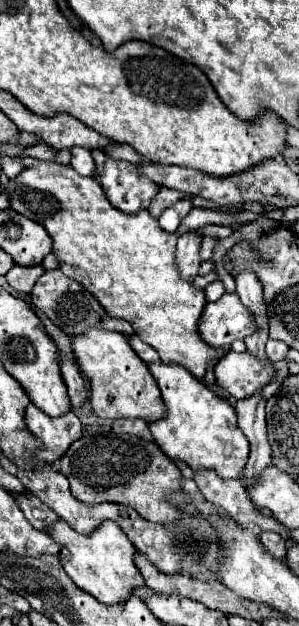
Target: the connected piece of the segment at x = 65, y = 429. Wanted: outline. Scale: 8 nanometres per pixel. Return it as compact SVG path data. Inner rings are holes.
M34 404L26 408L26 424L30 432L44 442L44 448L38 452L38 458L52 464L66 454L70 444L82 436L82 424L74 412L66 412L64 416L50 418Z

